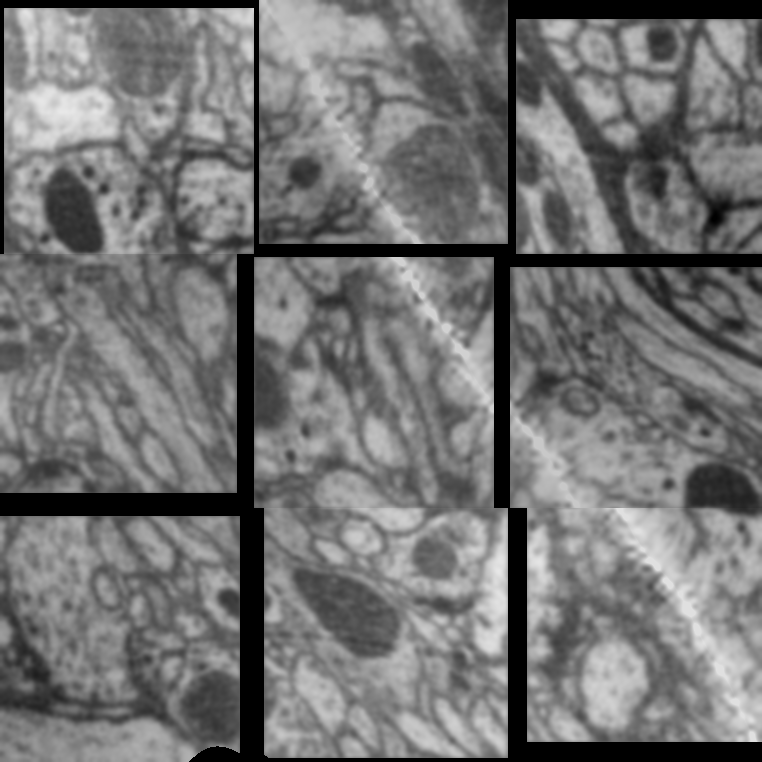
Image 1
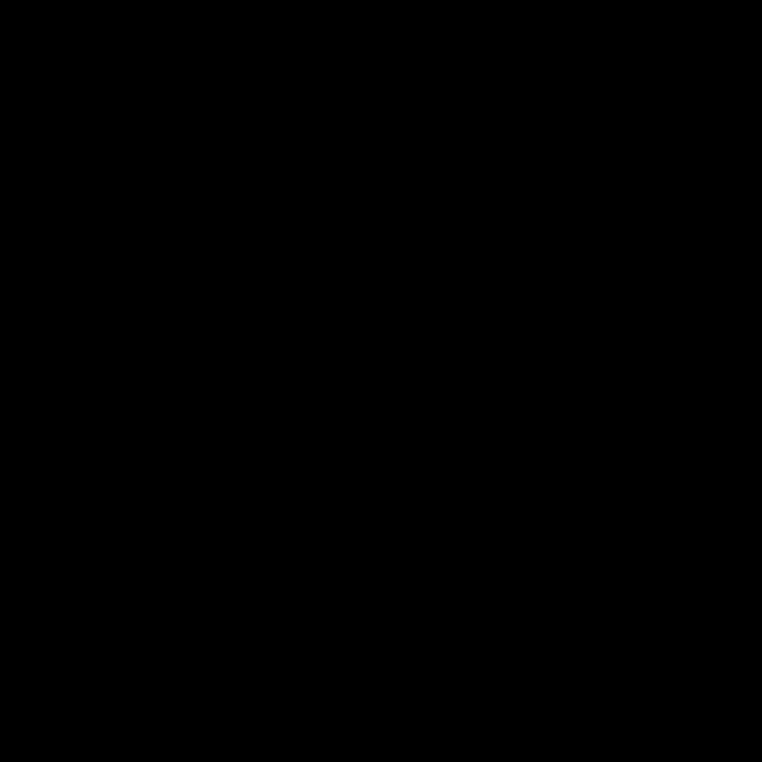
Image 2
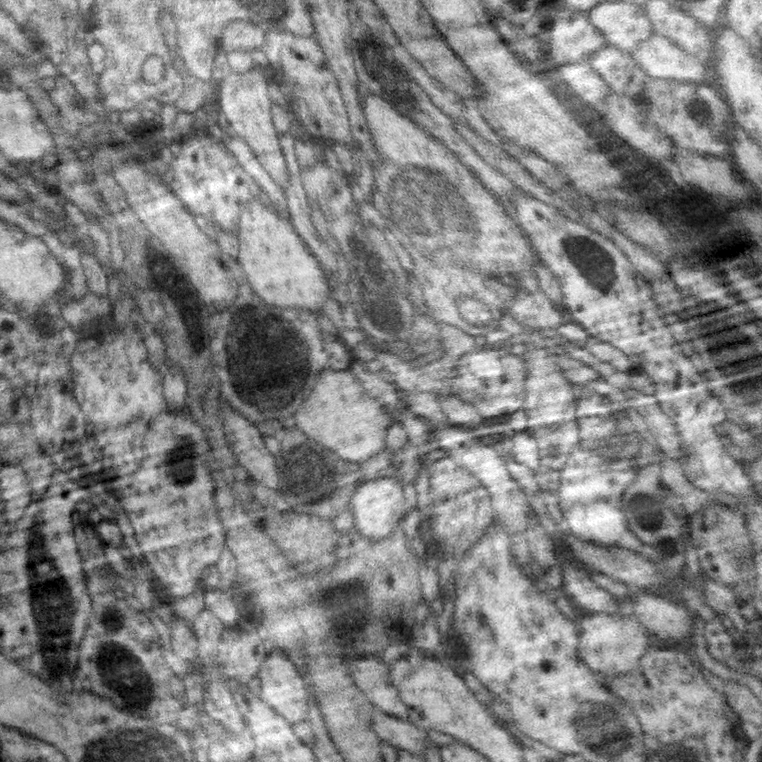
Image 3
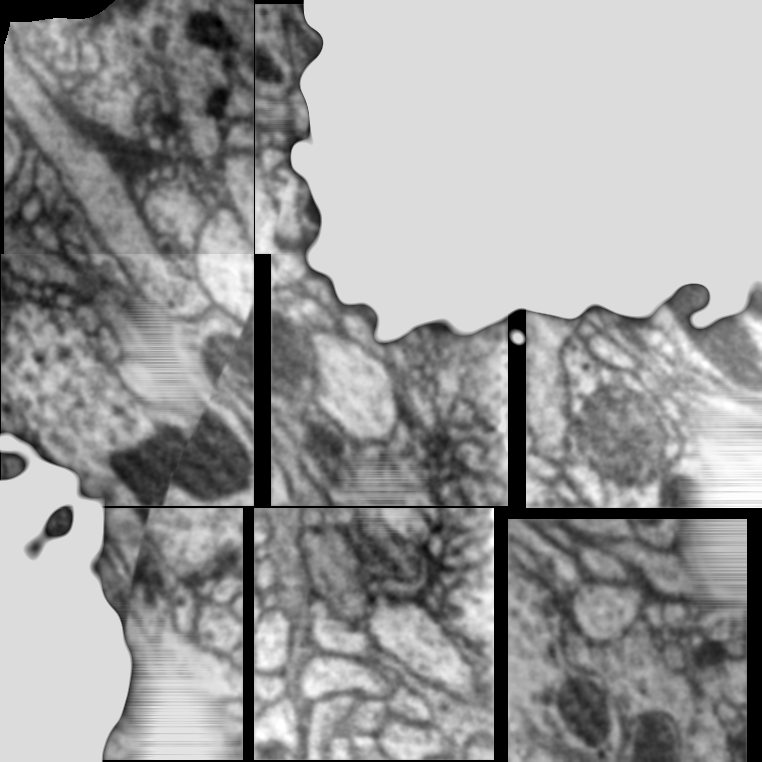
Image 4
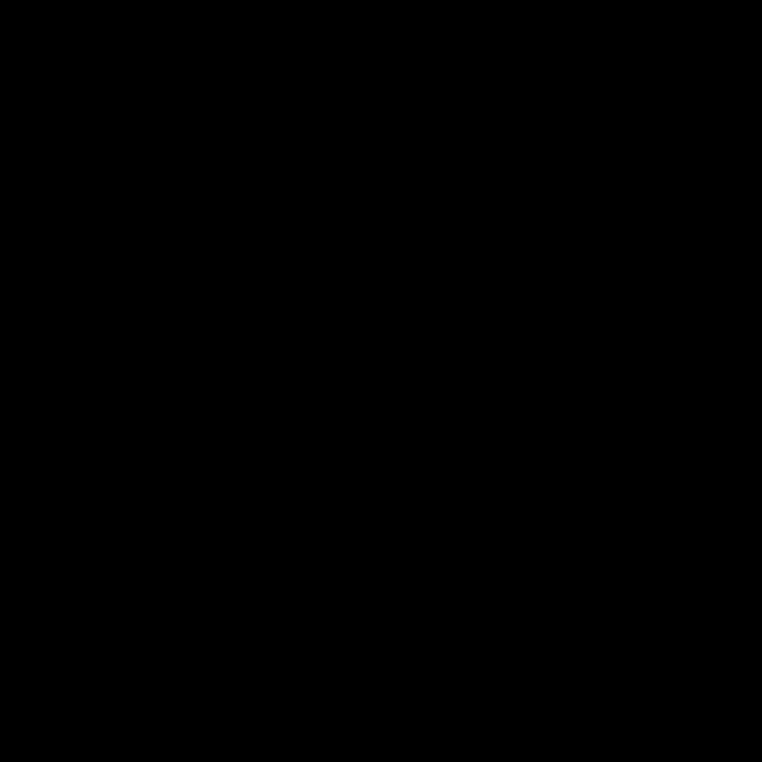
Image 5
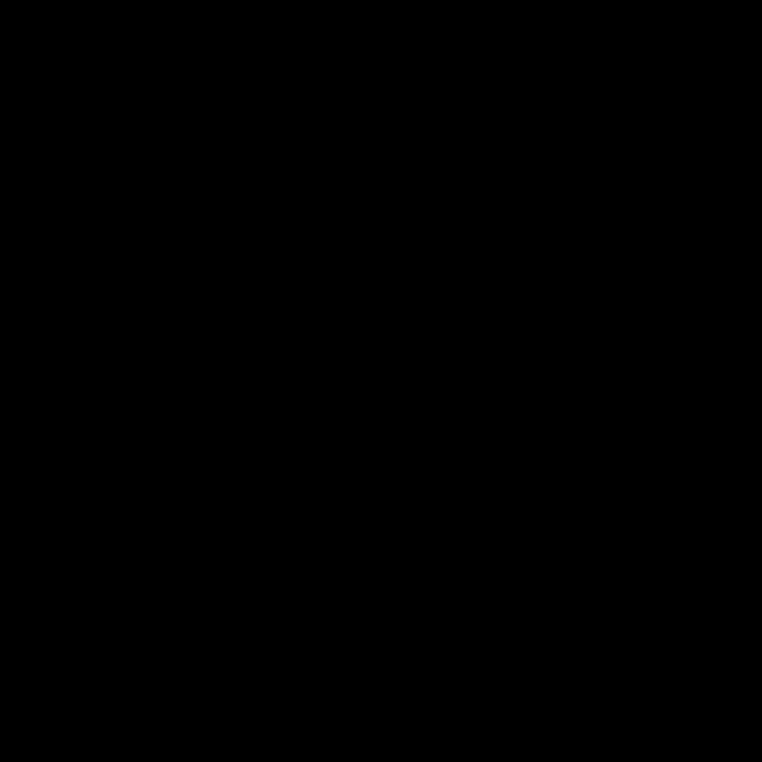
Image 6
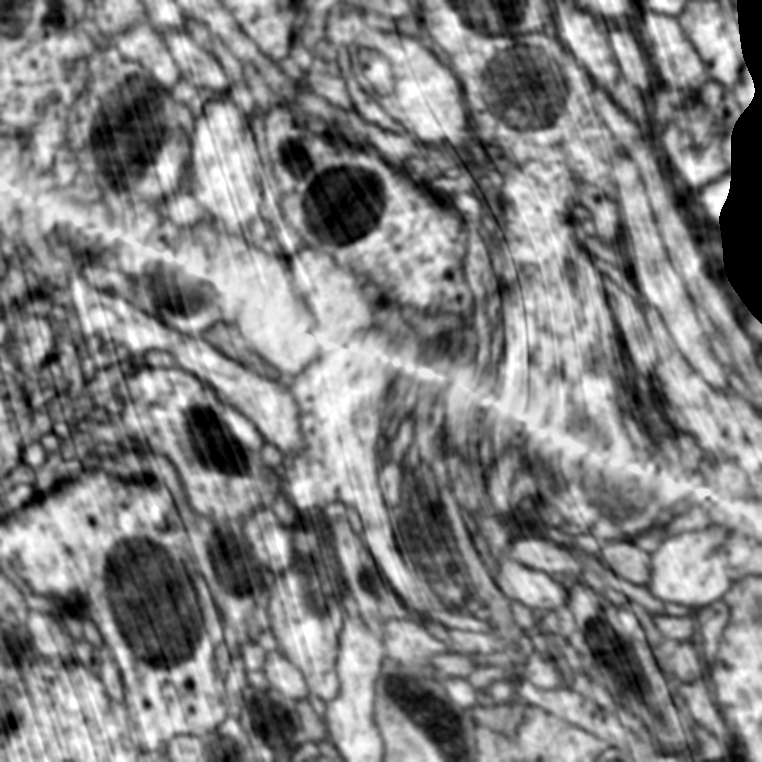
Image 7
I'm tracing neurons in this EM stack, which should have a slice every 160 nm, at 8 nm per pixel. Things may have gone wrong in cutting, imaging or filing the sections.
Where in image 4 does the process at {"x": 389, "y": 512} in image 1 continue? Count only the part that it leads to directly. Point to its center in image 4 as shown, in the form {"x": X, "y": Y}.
{"x": 358, "y": 395}

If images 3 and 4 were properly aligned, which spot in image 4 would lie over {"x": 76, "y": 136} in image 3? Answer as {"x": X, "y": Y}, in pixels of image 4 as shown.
{"x": 50, "y": 147}

